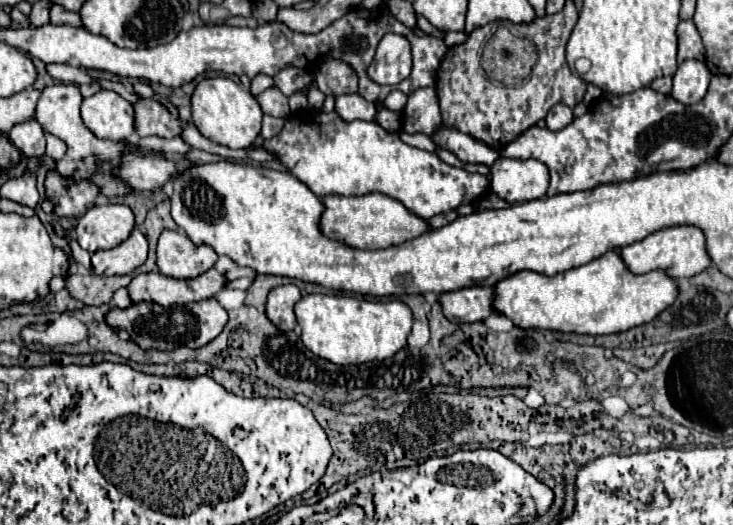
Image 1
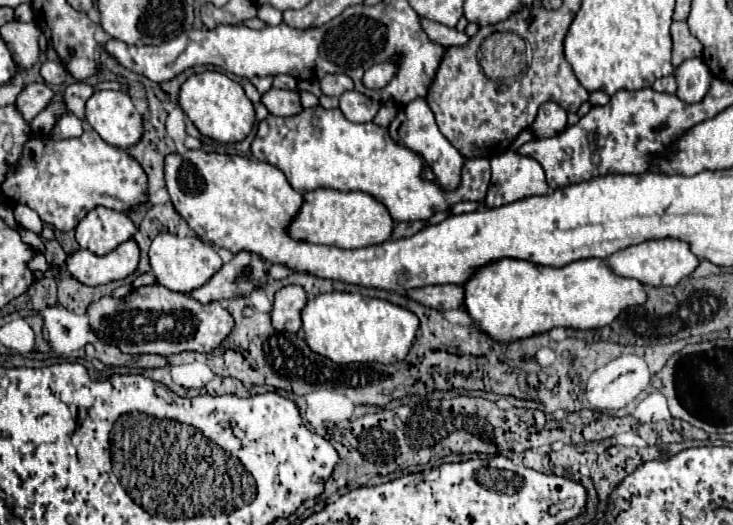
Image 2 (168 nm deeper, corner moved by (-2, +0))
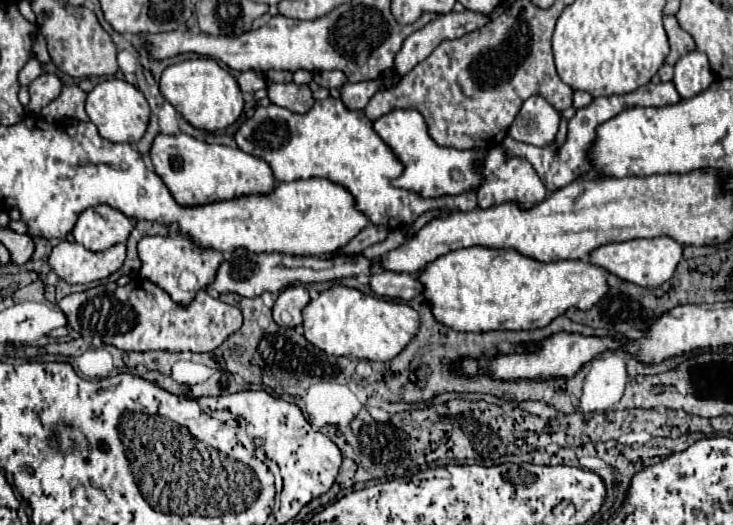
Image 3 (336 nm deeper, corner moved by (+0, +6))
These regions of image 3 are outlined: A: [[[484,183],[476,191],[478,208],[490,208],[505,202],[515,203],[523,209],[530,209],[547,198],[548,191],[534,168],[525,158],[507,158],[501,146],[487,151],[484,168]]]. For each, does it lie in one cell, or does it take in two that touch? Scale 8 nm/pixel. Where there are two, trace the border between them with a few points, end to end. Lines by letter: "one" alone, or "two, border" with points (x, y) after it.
A: one

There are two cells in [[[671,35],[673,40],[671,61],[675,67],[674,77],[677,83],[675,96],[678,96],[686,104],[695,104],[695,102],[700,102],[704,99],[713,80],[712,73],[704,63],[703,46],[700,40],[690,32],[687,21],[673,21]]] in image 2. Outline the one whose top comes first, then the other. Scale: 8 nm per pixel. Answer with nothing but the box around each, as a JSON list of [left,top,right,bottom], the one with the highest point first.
[[671,21,703,68],[674,57,713,104]]

